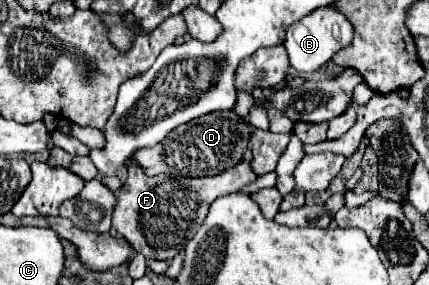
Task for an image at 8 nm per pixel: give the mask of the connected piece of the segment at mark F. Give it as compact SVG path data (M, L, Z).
M242 161L238 167L224 171L214 177L198 177L198 179L174 179L172 175L146 175L138 163L128 163L128 177L124 185L116 191L116 207L112 211L112 227L144 257L170 261L180 251L184 251L186 243L196 235L198 227L206 219L206 211L214 203L216 197L240 191L242 187L254 183L258 175L254 175L250 163Z

